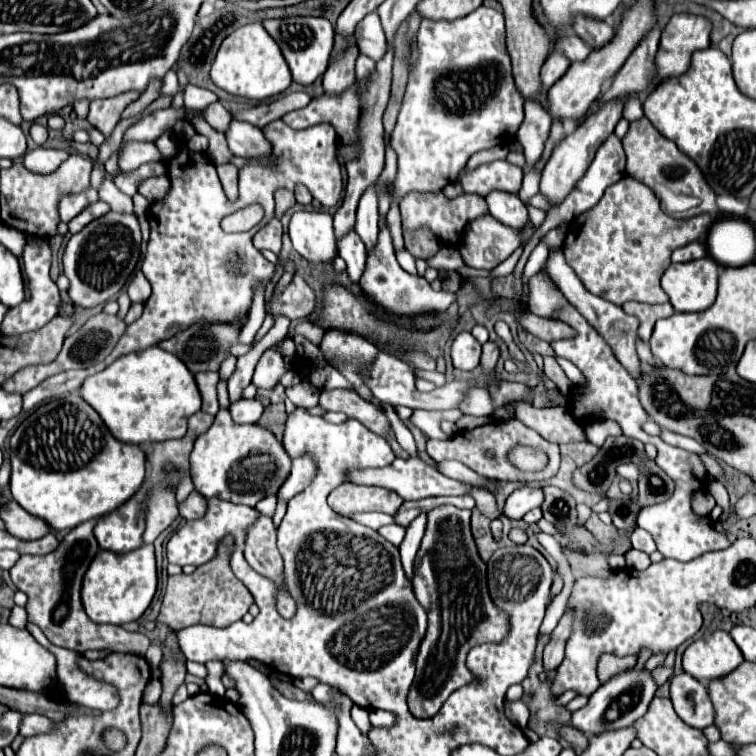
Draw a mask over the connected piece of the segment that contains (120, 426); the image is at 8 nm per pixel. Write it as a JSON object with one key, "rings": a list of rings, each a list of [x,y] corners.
{"rings":[[[158,345],[118,357],[108,369],[88,377],[80,395],[92,403],[112,435],[124,443],[184,437],[188,431],[188,417],[202,407],[202,395],[192,371],[188,371],[176,355]]]}

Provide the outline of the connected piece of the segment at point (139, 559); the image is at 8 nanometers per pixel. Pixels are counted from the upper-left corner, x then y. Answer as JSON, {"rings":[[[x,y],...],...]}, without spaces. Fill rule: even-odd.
{"rings":[[[142,545],[132,553],[122,555],[98,551],[82,583],[82,605],[86,609],[86,615],[96,623],[110,623],[110,625],[124,625],[130,621],[138,621],[156,593],[158,581],[156,575],[158,573],[156,573],[154,545]]]}

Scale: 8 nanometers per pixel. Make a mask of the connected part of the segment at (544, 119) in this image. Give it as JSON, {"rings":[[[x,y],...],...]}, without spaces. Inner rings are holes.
{"rings":[[[526,99],[524,109],[526,109],[526,117],[516,133],[516,139],[524,149],[524,157],[526,157],[524,173],[528,173],[542,155],[544,141],[548,139],[552,119],[538,99]]]}

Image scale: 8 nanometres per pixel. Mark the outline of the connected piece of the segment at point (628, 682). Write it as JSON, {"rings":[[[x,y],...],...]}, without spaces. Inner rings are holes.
{"rings":[[[632,667],[632,669],[628,669],[628,671],[624,671],[624,673],[616,673],[616,677],[612,677],[612,679],[608,679],[608,683],[602,683],[602,685],[600,685],[600,687],[598,687],[598,689],[596,689],[596,691],[594,691],[594,693],[592,693],[592,697],[590,697],[590,701],[588,701],[588,705],[586,705],[586,707],[582,707],[582,709],[578,709],[578,711],[574,711],[574,713],[572,713],[572,719],[570,719],[570,725],[572,725],[572,727],[576,727],[576,729],[580,729],[580,731],[582,731],[582,733],[586,733],[586,735],[592,735],[592,733],[602,733],[602,731],[608,731],[608,729],[622,729],[622,727],[630,727],[630,725],[632,725],[632,723],[634,723],[634,721],[636,721],[636,719],[638,719],[638,717],[642,717],[642,715],[644,715],[644,713],[646,713],[646,709],[648,709],[648,705],[650,705],[650,701],[652,701],[652,697],[654,697],[654,693],[656,693],[656,689],[658,689],[658,685],[656,685],[656,681],[654,681],[654,677],[652,677],[652,673],[650,673],[650,671],[646,671],[646,669],[636,669],[636,667]],[[636,685],[640,685],[640,687],[642,687],[642,693],[640,693],[640,697],[632,697],[632,699],[630,699],[630,695],[632,695],[632,689],[634,689],[634,687],[636,687]]]}

